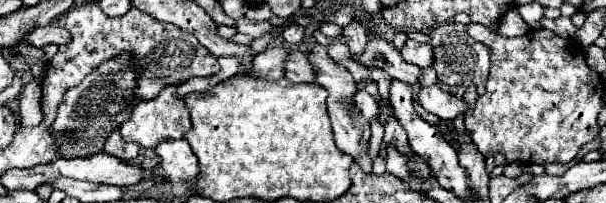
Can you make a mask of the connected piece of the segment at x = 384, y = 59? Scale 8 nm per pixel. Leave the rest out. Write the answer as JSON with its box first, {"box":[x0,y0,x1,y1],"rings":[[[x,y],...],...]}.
{"box":[362,34,420,84],"rings":[[[368,34],[368,48],[362,54],[362,64],[364,66],[380,66],[384,68],[392,78],[414,84],[418,82],[420,68],[414,64],[404,62],[400,52],[388,44],[384,38],[378,38],[376,34]]]}

